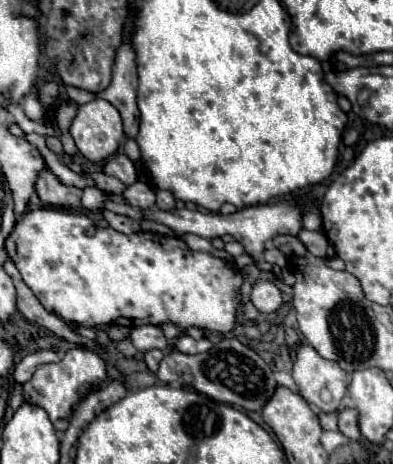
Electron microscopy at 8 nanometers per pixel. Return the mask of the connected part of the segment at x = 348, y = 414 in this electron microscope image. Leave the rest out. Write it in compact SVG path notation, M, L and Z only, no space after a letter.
M341 409L339 411L339 431L353 439L353 441L359 441L361 439L361 433L359 433L359 425L357 425L357 411L355 409Z

